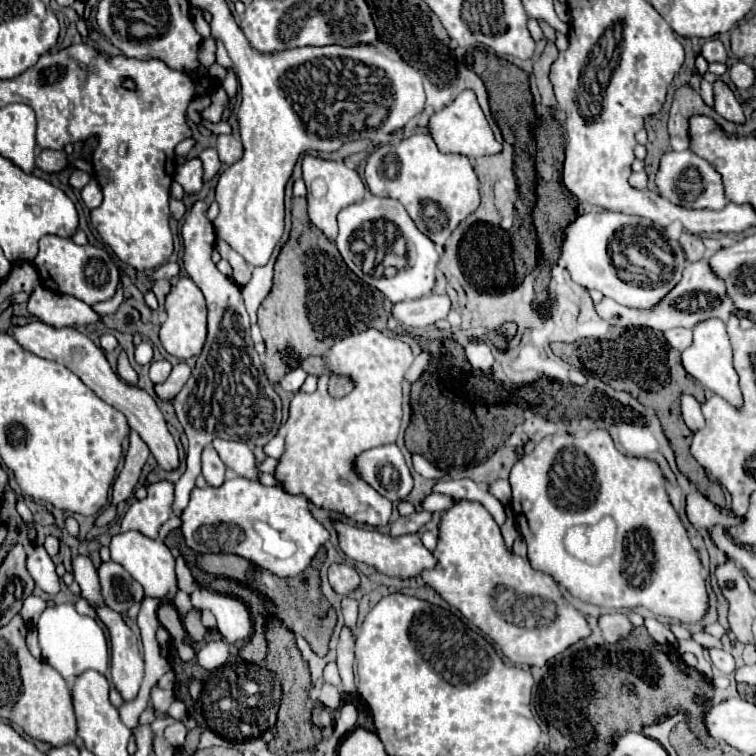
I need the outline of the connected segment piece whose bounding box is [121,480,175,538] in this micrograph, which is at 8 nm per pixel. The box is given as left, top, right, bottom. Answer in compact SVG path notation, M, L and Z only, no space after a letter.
M153 482L147 486L147 498L133 502L127 510L121 532L139 530L149 538L157 538L157 532L163 522L171 516L173 506L173 482Z

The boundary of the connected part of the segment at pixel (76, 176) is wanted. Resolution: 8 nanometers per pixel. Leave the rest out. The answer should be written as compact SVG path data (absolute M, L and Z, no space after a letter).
M75 170L75 172L71 174L71 178L69 178L69 184L71 184L73 188L81 190L85 184L89 184L89 180L91 180L91 174L89 174L89 172L85 172L85 170Z

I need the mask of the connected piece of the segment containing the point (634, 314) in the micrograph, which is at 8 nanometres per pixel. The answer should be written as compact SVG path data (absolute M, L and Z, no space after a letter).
M705 260L699 262L691 262L685 270L683 276L679 280L679 284L673 286L673 290L669 290L653 308L629 308L629 306L621 306L611 298L603 298L601 302L595 302L595 312L599 314L601 320L605 320L611 326L639 326L639 328L651 328L657 332L669 330L669 328L693 328L697 322L705 320L705 318L721 318L723 322L729 320L729 316L733 314L733 302L725 296L725 284L723 280L719 280L707 266Z

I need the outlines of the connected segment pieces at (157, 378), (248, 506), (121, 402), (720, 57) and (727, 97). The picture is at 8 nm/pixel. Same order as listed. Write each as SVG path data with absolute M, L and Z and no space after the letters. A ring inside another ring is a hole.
M153 362L153 370L149 370L149 376L155 384L159 384L165 380L165 372L169 372L169 364L165 366L163 362Z
M231 478L217 488L195 486L191 490L191 500L187 508L181 512L179 518L181 518L181 534L185 538L187 548L199 554L215 552L215 538L217 538L217 552L243 556L249 562L257 564L259 568L265 568L283 578L301 574L309 566L317 550L329 538L329 532L307 510L305 496L289 494L285 488L265 486L261 482L247 478ZM255 520L261 520L271 528L275 528L281 540L277 538L271 540L269 544L265 538L261 538L253 530Z
M31 320L23 326L11 326L11 336L15 338L15 342L45 360L55 360L59 364L65 364L71 372L75 372L101 400L105 400L107 404L111 404L113 408L117 408L119 412L125 414L129 426L141 436L141 440L149 446L151 454L157 458L159 466L165 470L173 470L179 466L179 456L177 456L177 446L167 430L165 418L161 414L161 410L157 408L155 400L141 388L125 384L123 380L119 380L119 376L111 370L103 350L99 346L93 344L93 340L89 340L85 334L81 334L77 328L53 328L41 320Z
M709 38L703 48L701 54L705 56L707 62L725 62L727 60L727 50L723 46L723 42L719 38Z
M715 80L713 82L713 96L715 96L715 110L731 122L745 122L745 114L743 108L739 106L739 102L735 100L733 92L729 90L729 86L723 80Z

